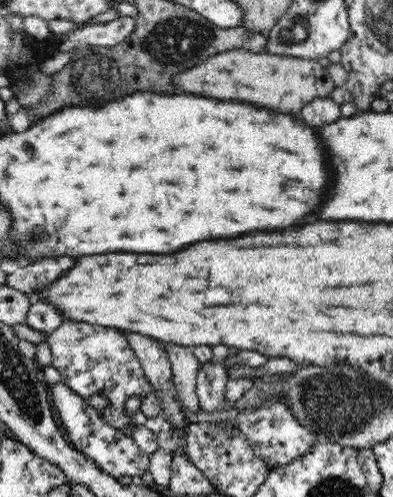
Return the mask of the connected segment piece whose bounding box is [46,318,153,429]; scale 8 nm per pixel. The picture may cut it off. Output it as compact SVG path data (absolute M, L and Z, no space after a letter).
M65 318L46 342L51 350L51 362L60 372L62 382L72 387L86 402L94 394L104 394L110 404L100 412L103 420L117 429L130 427L131 416L125 410L126 400L134 395L150 395L153 388L123 332Z

